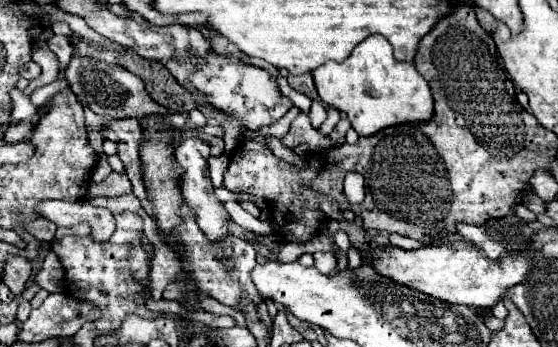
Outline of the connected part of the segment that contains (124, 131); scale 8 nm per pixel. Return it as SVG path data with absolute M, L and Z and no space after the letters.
M126 117L126 119L118 119L118 121L108 121L102 127L102 137L110 139L118 145L118 157L126 167L126 175L132 181L132 189L134 195L140 199L142 207L146 209L148 215L152 215L152 205L146 199L146 187L142 183L142 167L140 167L140 137L142 137L142 129L138 125L138 119L134 117Z

